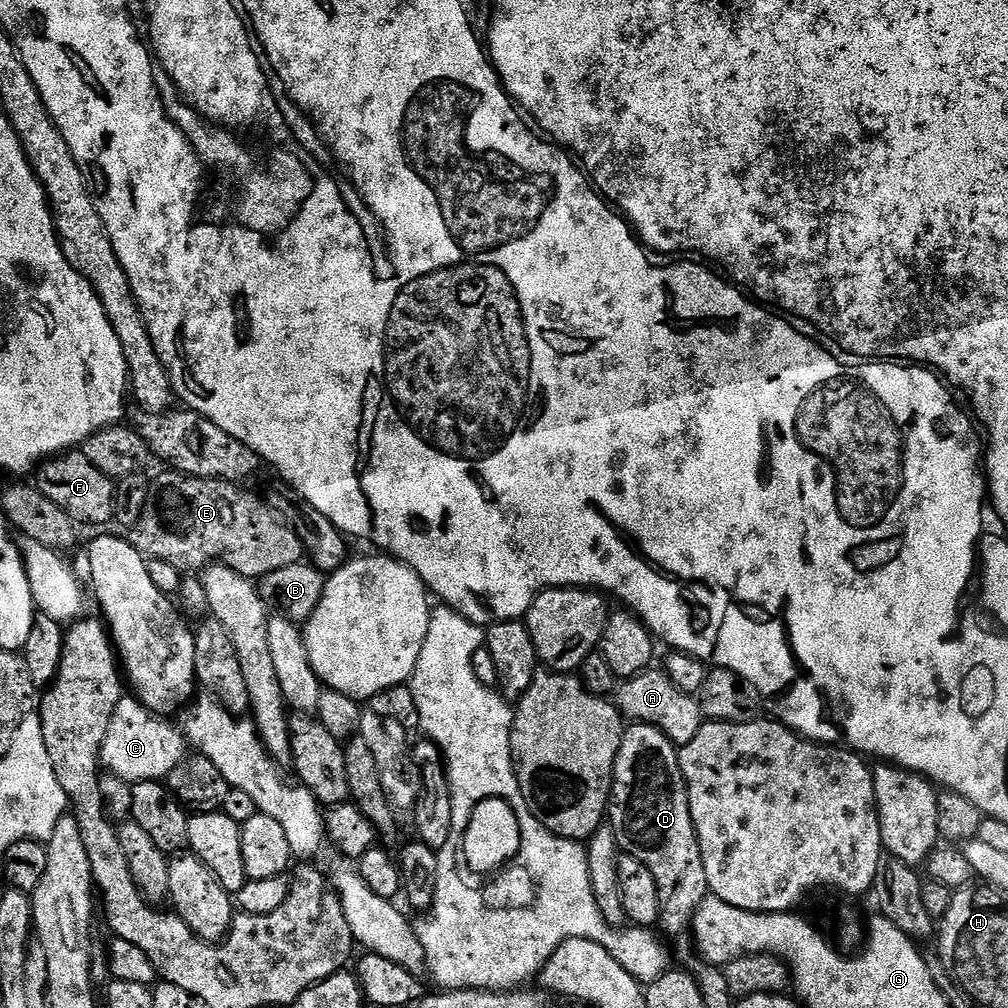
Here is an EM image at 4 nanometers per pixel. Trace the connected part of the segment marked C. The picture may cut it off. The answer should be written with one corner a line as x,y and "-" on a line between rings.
121,695
118,706
114,706
114,714
110,722
110,730
106,730
106,738
102,742
102,750
100,751
101,765
111,775
128,781
129,784
141,784
144,780
163,781
174,770
174,766
178,766
184,761
186,755
186,737
179,727
176,728
171,724
171,719
161,718
157,713
150,711
135,695

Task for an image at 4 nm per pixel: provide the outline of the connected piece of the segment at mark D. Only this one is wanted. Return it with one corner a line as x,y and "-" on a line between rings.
635,722
625,727
612,771
612,794
606,816
616,836
617,849
625,856
638,858
654,874
660,903
659,931
665,937
680,936
683,932
685,935
696,907
709,895
709,890
694,822
690,818
680,753
662,730

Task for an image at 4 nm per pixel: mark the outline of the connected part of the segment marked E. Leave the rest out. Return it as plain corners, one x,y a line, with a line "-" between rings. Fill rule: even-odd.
164,470
150,484
150,502
142,510
142,518
131,525
130,539
148,560
170,562
175,568
203,570
213,562
225,564
230,570
238,570
250,581
259,581
261,576
280,570
282,566
294,566
305,559
304,543
298,533
288,525
267,503
251,496
238,484
225,480
203,480
184,476
180,472

